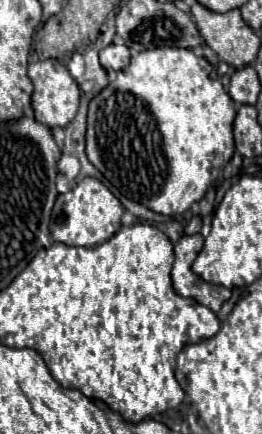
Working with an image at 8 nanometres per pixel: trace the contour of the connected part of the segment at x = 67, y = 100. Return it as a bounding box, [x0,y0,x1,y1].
[29,59,79,127]

